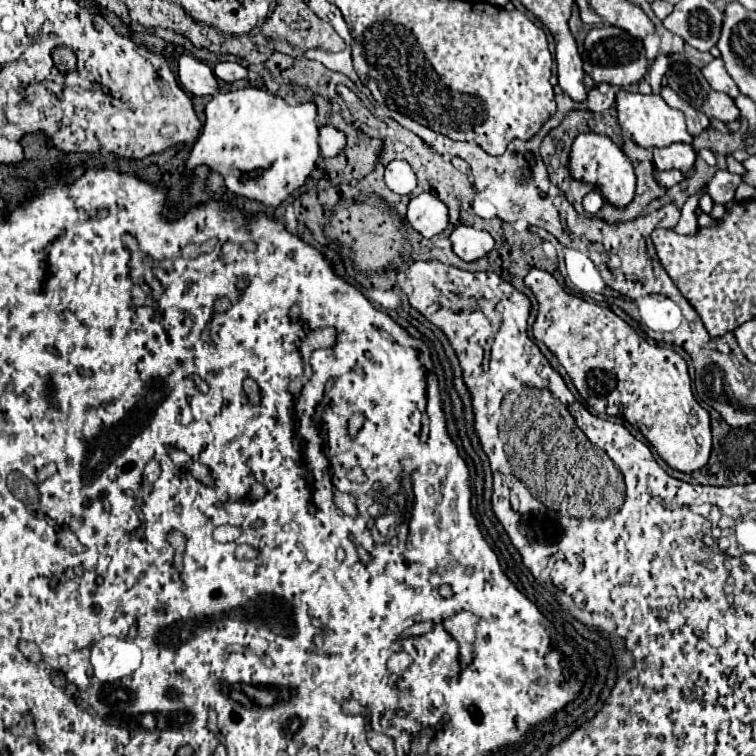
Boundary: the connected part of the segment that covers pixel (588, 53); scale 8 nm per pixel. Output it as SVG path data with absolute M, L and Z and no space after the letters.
M604 25L604 27L594 27L586 41L584 41L584 53L582 53L582 61L584 61L584 71L596 81L596 83L608 83L608 85L630 85L636 81L642 81L646 71L648 71L648 59L644 55L644 45L642 41L634 39L630 33L612 27L612 25Z

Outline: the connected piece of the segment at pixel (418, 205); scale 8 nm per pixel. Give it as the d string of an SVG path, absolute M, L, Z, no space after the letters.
M420 193L408 203L408 223L430 239L448 227L448 207L438 197Z

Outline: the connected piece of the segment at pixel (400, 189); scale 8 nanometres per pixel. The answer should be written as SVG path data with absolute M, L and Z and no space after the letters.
M402 159L388 163L384 181L398 195L410 195L416 189L416 175L414 175L410 163L402 161Z

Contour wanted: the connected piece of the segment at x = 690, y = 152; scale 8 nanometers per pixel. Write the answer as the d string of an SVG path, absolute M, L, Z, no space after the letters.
M672 143L666 149L654 149L654 165L658 169L678 169L684 175L688 171L692 171L694 161L696 161L696 153L690 145L686 143Z

